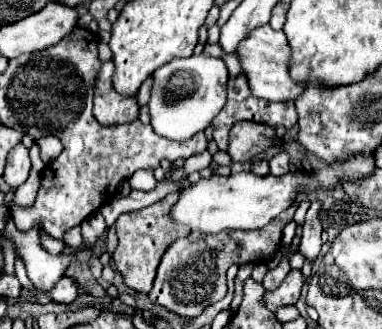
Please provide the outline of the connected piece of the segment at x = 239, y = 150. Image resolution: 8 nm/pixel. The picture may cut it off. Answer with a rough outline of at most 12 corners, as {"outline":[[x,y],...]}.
{"outline":[[237,122],[227,154],[249,162],[275,144],[275,130]]}

